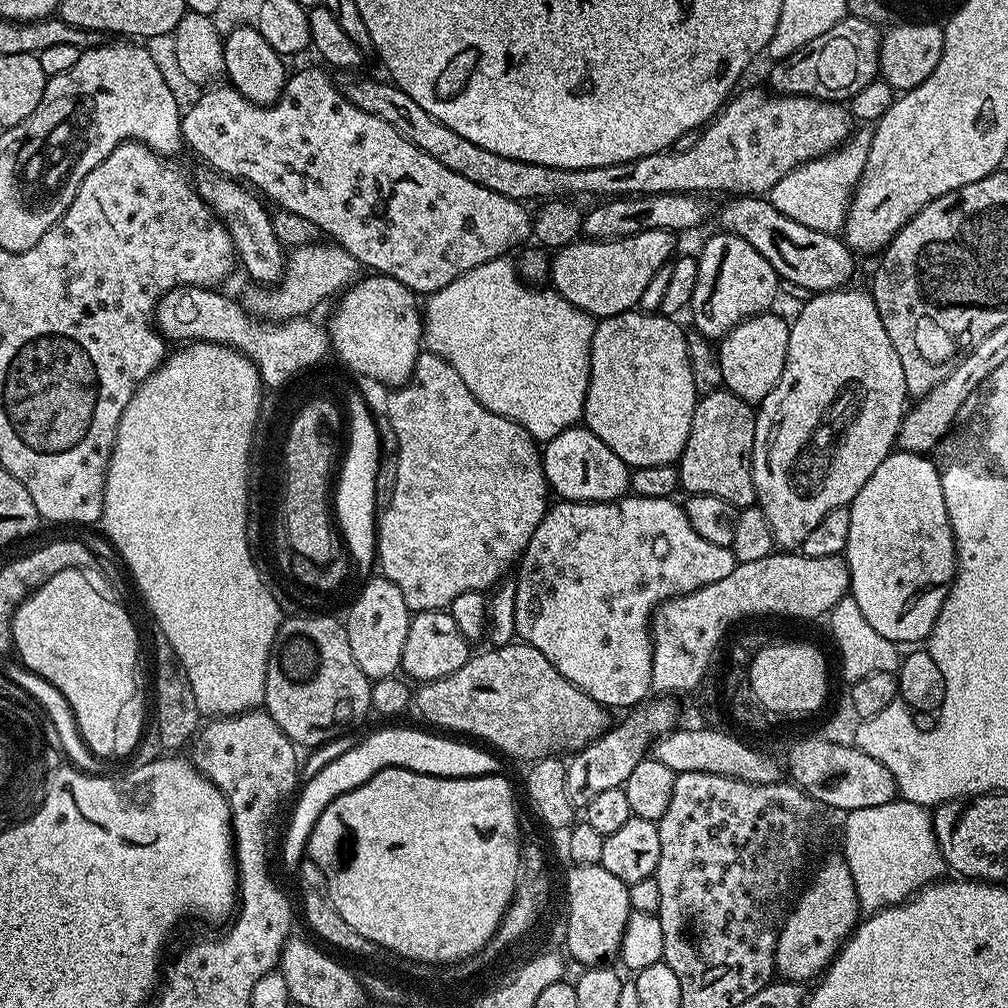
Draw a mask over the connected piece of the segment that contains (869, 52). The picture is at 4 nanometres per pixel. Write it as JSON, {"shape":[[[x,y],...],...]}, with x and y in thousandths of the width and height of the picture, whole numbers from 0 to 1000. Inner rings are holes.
{"shape":[[[844,15],[825,29],[765,65],[765,90],[775,95],[806,95],[810,99],[841,101],[870,78],[873,69],[875,32],[870,25]]]}

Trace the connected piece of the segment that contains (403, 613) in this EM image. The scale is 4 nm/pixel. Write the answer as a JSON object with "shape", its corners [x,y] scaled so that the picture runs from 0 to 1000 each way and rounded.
{"shape":[[[374,573],[354,589],[341,624],[347,633],[347,649],[351,649],[355,665],[359,665],[366,675],[378,675],[398,666],[399,641],[403,641],[403,629],[408,616],[403,593],[399,593],[399,585],[395,585],[391,577]]]}

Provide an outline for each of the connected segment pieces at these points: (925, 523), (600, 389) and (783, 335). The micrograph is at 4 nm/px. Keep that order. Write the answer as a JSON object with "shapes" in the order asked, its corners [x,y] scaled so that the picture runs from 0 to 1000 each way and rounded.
{"shapes":[[[[886,446],[877,455],[875,462],[871,462],[871,466],[867,466],[867,470],[863,470],[863,474],[859,474],[859,482],[855,482],[855,486],[851,486],[851,490],[843,501],[843,534],[836,546],[836,551],[840,555],[841,564],[843,565],[843,577],[845,578],[843,589],[847,596],[851,597],[856,612],[863,617],[863,620],[867,621],[867,624],[871,625],[875,632],[885,635],[890,641],[896,641],[896,639],[909,641],[912,640],[909,639],[912,635],[913,638],[920,636],[921,631],[925,628],[927,617],[938,597],[940,587],[944,583],[944,576],[948,573],[948,535],[942,522],[942,510],[938,506],[938,493],[935,491],[933,465],[928,455],[926,457],[921,455],[925,454],[912,448]]],[[[618,310],[598,314],[592,320],[585,339],[585,375],[578,420],[627,466],[670,461],[681,442],[681,435],[685,435],[692,390],[688,383],[688,371],[685,371],[681,329],[671,320],[668,314],[650,310]]],[[[766,308],[754,310],[743,317],[736,318],[732,323],[728,323],[728,327],[721,329],[712,341],[716,375],[718,376],[717,384],[747,403],[753,402],[754,398],[760,395],[760,391],[764,391],[764,387],[768,387],[768,383],[776,371],[776,363],[780,363],[780,347],[784,339],[784,331],[782,330],[784,321],[781,316],[778,318],[776,314],[769,313],[768,311],[769,309]]]]}

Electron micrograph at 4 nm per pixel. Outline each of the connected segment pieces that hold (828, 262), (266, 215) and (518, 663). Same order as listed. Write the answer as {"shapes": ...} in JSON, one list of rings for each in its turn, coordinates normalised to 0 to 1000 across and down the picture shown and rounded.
{"shapes":[[[[731,194],[722,196],[714,206],[714,223],[725,234],[736,236],[768,264],[775,279],[799,286],[799,291],[826,290],[829,286],[839,286],[846,281],[849,258],[846,247],[832,233],[815,228],[804,228],[788,216],[780,216],[760,196],[753,194]]],[[[202,169],[198,176],[193,176],[192,186],[198,195],[210,205],[214,215],[226,225],[237,261],[240,266],[242,262],[243,268],[254,277],[253,281],[258,284],[277,282],[282,274],[284,247],[272,232],[267,207],[262,207],[263,199],[253,189],[243,186],[241,182],[209,169]]],[[[509,637],[485,644],[485,647],[476,647],[473,651],[472,648],[465,650],[462,658],[454,661],[450,669],[438,675],[420,676],[412,684],[411,702],[429,717],[426,719],[430,723],[471,732],[501,751],[509,750],[512,754],[524,754],[523,756],[531,756],[539,750],[560,748],[556,746],[570,748],[603,725],[604,703],[585,692],[558,669],[554,669],[550,660],[536,646],[530,645],[530,641]]]]}

